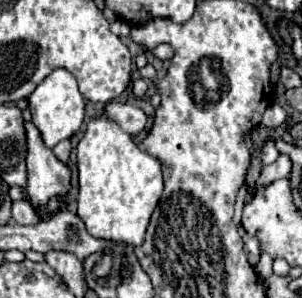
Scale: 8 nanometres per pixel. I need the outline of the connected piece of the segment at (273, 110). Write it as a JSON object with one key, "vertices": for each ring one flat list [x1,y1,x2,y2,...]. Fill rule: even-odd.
{"vertices":[[270,105,266,111,264,111,264,125,266,127,280,127,282,123,286,121,286,113,284,113,284,109,280,107,280,105]]}

